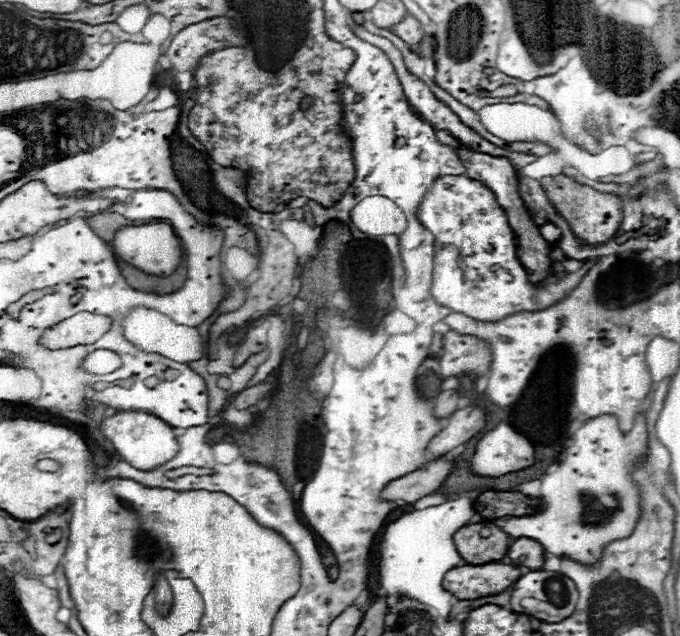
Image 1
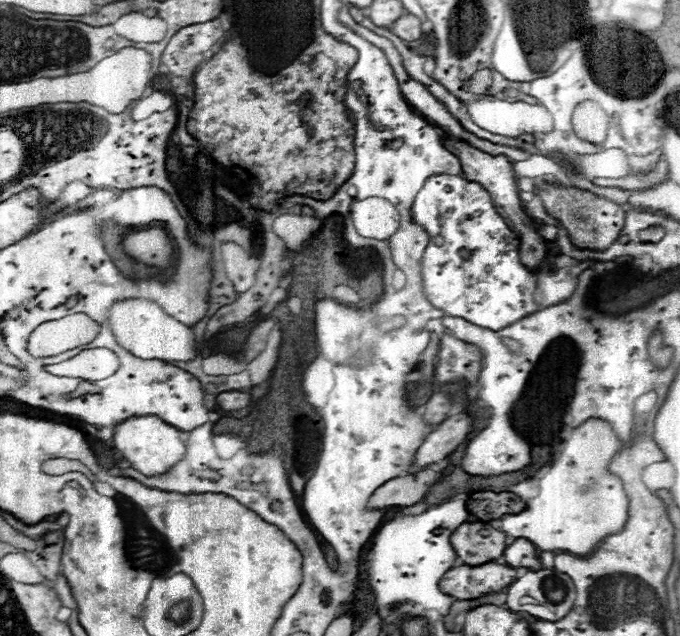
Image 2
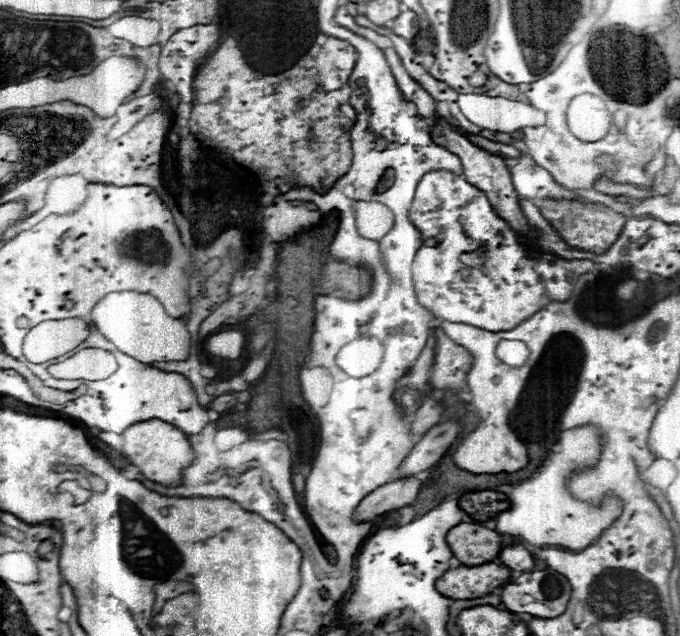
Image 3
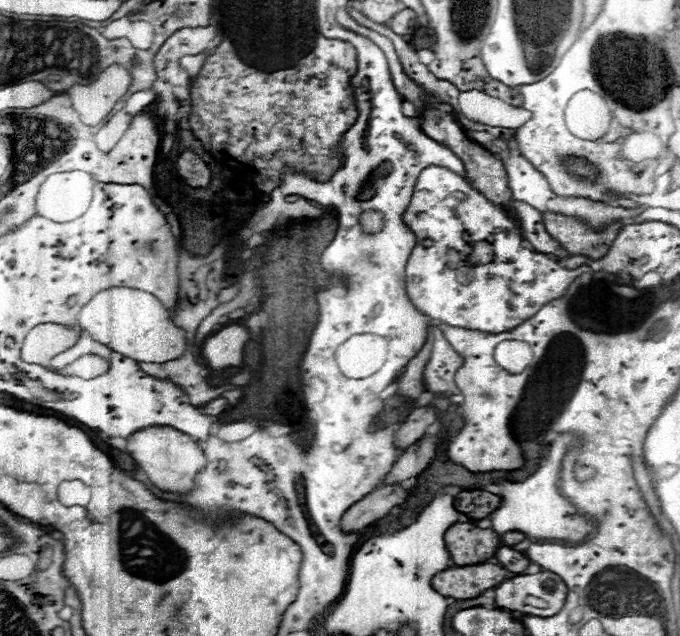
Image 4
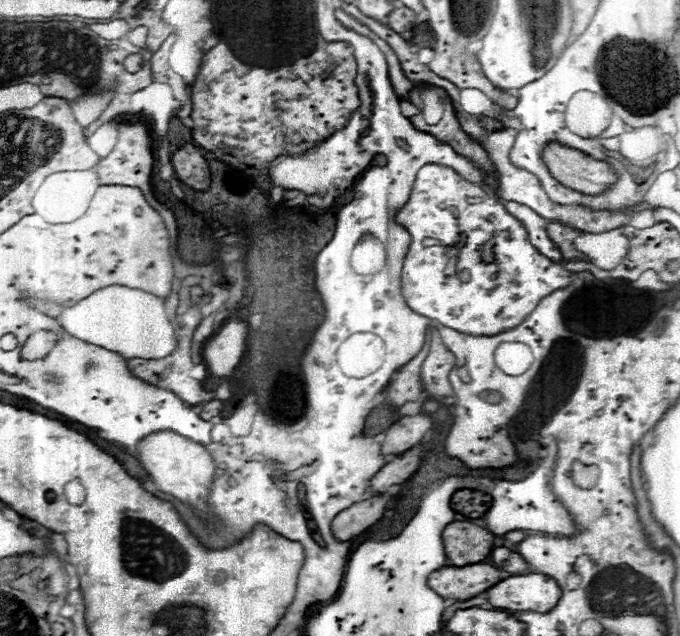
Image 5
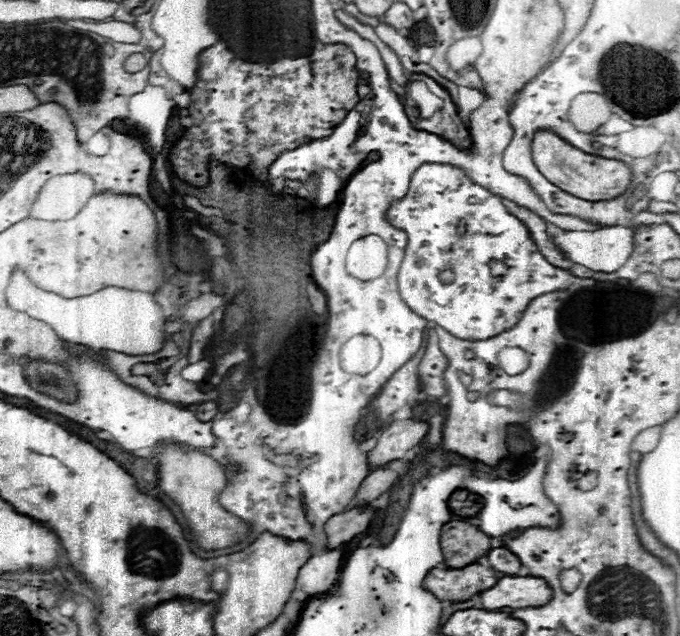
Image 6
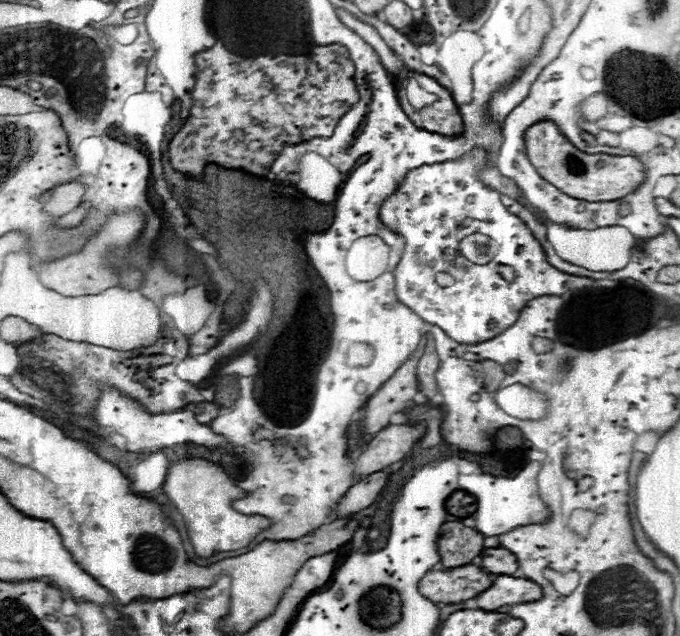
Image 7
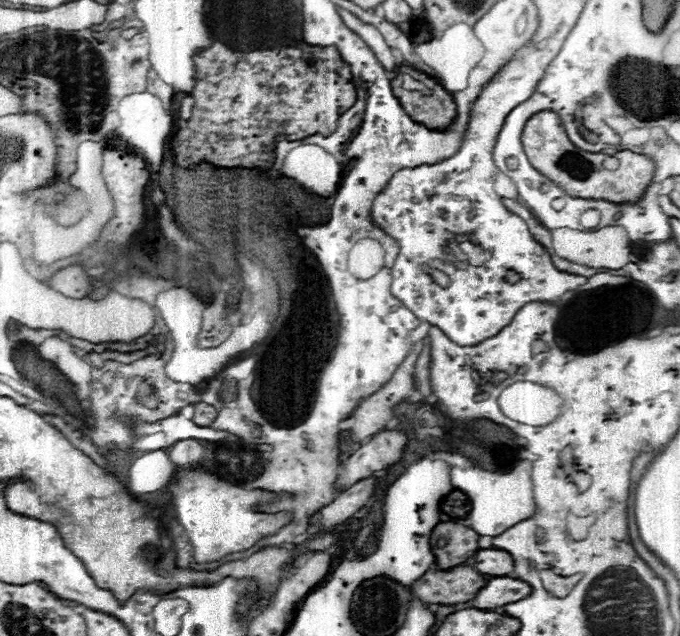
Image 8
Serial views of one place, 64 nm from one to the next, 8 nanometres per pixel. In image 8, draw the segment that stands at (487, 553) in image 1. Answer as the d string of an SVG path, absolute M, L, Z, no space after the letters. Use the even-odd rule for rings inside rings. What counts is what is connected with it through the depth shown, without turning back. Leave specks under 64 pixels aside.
M440 522L432 530L430 548L440 570L454 568L478 550L478 534L472 528L460 526L456 522Z

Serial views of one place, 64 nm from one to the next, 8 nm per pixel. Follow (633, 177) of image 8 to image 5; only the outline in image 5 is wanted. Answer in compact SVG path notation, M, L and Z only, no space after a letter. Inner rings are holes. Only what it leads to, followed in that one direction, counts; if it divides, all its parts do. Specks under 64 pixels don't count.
M558 142L544 146L542 162L562 186L590 196L606 192L618 180L614 168L608 162L596 160Z

